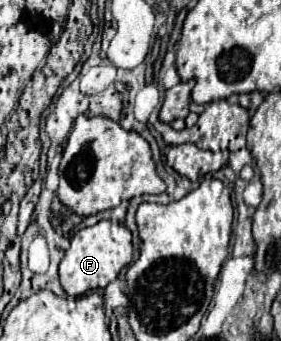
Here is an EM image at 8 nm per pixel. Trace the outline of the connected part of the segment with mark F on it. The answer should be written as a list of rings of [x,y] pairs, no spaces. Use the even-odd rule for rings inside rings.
[[[100,221],[92,227],[80,229],[72,239],[66,255],[60,261],[60,283],[72,297],[82,295],[90,289],[104,289],[112,283],[118,273],[132,261],[132,235],[130,231],[114,221]]]

